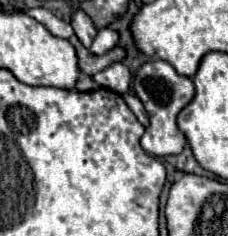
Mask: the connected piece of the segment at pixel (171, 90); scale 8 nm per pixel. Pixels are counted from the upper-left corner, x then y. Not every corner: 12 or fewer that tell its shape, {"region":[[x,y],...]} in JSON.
{"region":[[168,62],[142,64],[134,92],[150,116],[140,140],[152,156],[180,154],[176,116],[194,82]]}

